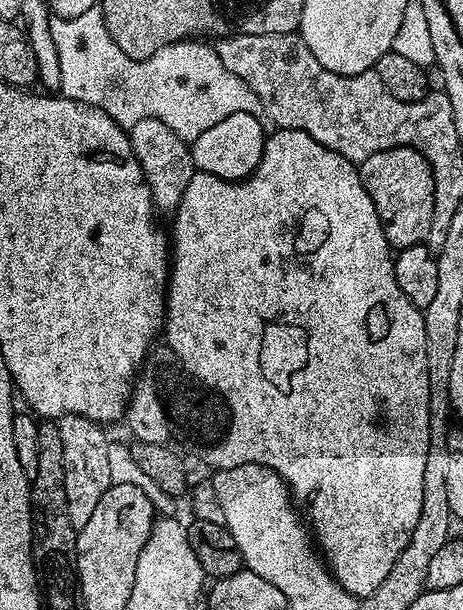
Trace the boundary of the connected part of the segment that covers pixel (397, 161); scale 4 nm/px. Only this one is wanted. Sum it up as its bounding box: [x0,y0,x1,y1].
[358,146,434,249]

